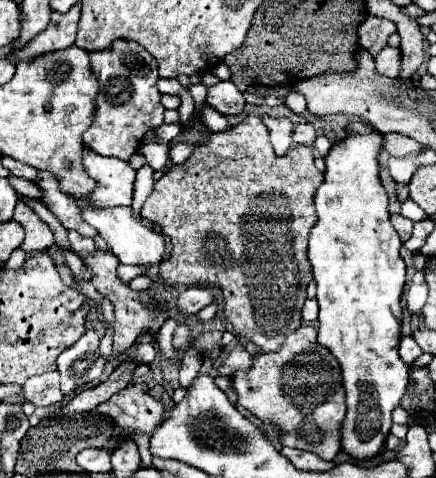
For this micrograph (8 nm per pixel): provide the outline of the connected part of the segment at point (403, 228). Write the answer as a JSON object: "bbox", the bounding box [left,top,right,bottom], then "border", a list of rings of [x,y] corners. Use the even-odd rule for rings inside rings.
{"bbox":[391,215,413,241],"border":[[[391,215],[391,223],[395,227],[395,231],[399,233],[399,237],[403,241],[407,241],[411,237],[411,231],[413,231],[413,221],[403,217],[403,215]]]}

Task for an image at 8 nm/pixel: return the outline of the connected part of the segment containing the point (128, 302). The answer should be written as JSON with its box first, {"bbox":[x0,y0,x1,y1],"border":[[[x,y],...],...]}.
{"bbox":[69,231,165,353],"border":[[[69,231],[69,245],[71,245],[71,249],[81,257],[83,265],[91,271],[91,283],[95,285],[95,289],[97,289],[101,295],[105,295],[105,297],[113,303],[113,307],[115,307],[115,335],[113,335],[113,341],[115,341],[113,351],[115,351],[115,353],[121,353],[121,351],[125,351],[127,347],[131,347],[139,333],[157,329],[157,327],[159,327],[157,323],[163,323],[163,321],[165,321],[165,315],[155,309],[153,297],[151,297],[147,291],[135,293],[135,291],[131,291],[127,285],[123,285],[123,283],[117,279],[115,269],[117,269],[119,261],[117,261],[117,257],[115,257],[113,253],[99,249],[99,247],[93,243],[93,239],[81,237],[77,231]]]}

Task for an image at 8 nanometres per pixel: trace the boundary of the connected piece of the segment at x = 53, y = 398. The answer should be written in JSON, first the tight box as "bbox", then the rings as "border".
{"bbox":[5,371,65,407],"border":[[[49,371],[27,379],[27,383],[23,385],[23,395],[25,395],[23,399],[7,397],[5,401],[9,401],[9,403],[31,401],[37,407],[47,407],[47,405],[55,405],[55,403],[63,401],[65,395],[61,393],[59,372]]]}

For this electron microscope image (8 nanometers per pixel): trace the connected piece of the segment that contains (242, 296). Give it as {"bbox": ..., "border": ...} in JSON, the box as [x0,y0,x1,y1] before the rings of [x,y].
{"bbox":[141,115,323,377],"border":[[[245,115],[237,125],[229,127],[227,131],[219,131],[219,133],[211,133],[209,139],[201,145],[195,147],[193,155],[187,159],[187,163],[179,163],[179,165],[171,165],[163,177],[159,181],[155,181],[155,187],[151,191],[151,195],[147,197],[147,201],[143,203],[141,215],[147,217],[149,221],[157,223],[163,233],[171,239],[173,243],[173,251],[171,255],[159,265],[159,283],[163,283],[165,287],[183,287],[183,285],[213,285],[217,289],[221,289],[223,293],[223,313],[225,319],[231,323],[233,333],[237,337],[237,345],[229,351],[229,355],[223,359],[223,363],[217,367],[219,375],[227,375],[233,377],[237,371],[249,371],[249,367],[253,365],[253,355],[247,351],[247,343],[253,343],[257,347],[257,355],[261,355],[261,351],[279,351],[281,345],[285,343],[285,337],[293,331],[297,331],[303,321],[301,321],[301,307],[307,299],[305,287],[309,285],[309,281],[313,279],[311,275],[311,263],[307,259],[307,239],[309,239],[309,229],[313,227],[313,223],[317,221],[315,215],[315,205],[313,205],[313,195],[315,189],[321,185],[323,181],[323,173],[317,171],[317,167],[313,165],[313,151],[305,145],[297,145],[293,147],[287,155],[277,157],[271,149],[271,141],[269,141],[269,129],[263,125],[263,121],[257,115]]]}

